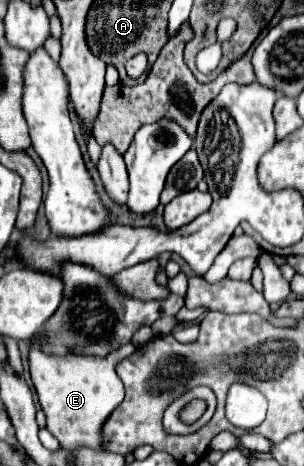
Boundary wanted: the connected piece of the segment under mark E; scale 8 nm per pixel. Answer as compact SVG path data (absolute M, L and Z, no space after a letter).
M32 338L30 352L28 352L28 366L30 378L34 382L38 402L46 414L46 428L58 438L62 448L80 448L92 446L102 448L100 428L104 420L112 414L112 410L124 400L124 386L118 380L116 365L136 351L132 343L128 343L118 350L108 354L106 358L98 356L84 356L68 352L66 356L60 354L46 354L42 350L40 340Z

